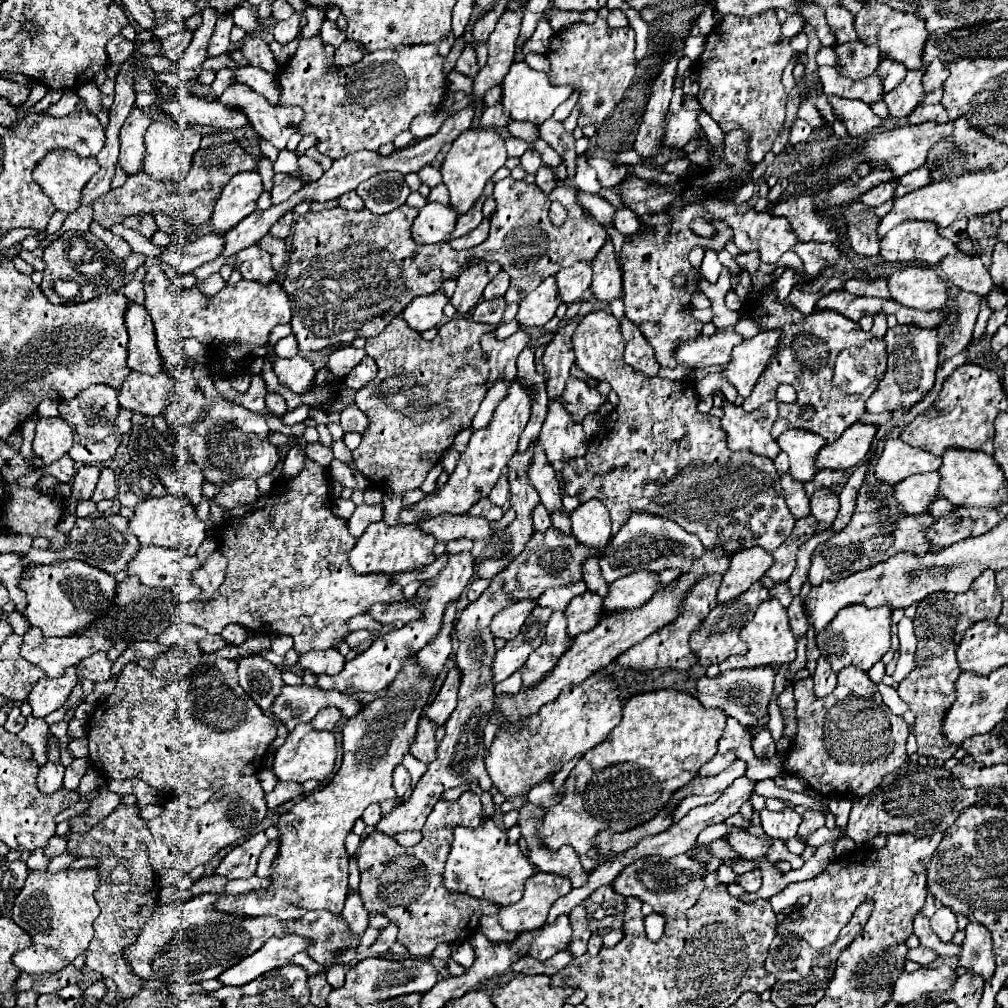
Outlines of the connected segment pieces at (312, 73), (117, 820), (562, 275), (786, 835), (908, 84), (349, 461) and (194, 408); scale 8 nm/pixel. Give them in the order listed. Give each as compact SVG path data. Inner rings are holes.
M319 35L309 41L299 39L297 53L279 69L279 105L297 105L303 109L299 133L315 135L315 147L331 159L341 159L347 153L363 149L377 151L381 145L391 143L401 131L409 129L417 115L441 107L445 75L441 71L443 57L437 53L437 45L407 45L401 49L375 51L351 67L329 69L327 65L334 53L333 45L323 43Z
M119 805L103 823L93 827L89 833L67 833L69 845L67 851L73 855L93 855L99 859L97 871L101 875L99 889L95 891L95 899L101 907L101 915L95 919L95 937L89 943L87 949L87 967L91 971L101 973L103 977L109 977L117 985L117 1003L135 997L143 989L143 979L139 979L133 969L125 961L125 949L137 941L139 931L143 929L145 921L153 915L153 909L157 907L157 895L159 885L155 881L153 869L147 859L147 845L153 841L147 823L139 817L137 805L127 807Z
M575 263L573 267L561 269L555 275L555 281L557 281L559 299L563 303L567 303L567 305L575 303L575 301L579 301L585 295L585 291L591 285L591 265Z
M785 807L781 811L761 811L761 825L765 833L773 839L789 841L795 837L797 827L801 823L801 815L793 807Z
M909 71L905 81L897 89L885 93L883 101L887 103L891 117L905 119L915 111L917 105L921 105L921 101L927 95L921 85L921 79L923 79L923 71Z
M337 439L335 445L333 445L333 453L335 453L335 459L339 459L341 463L349 465L349 467L355 467L355 459L353 459L353 453L347 449L345 441L343 439Z
M153 265L145 273L143 289L145 289L145 307L155 323L157 349L163 361L163 373L167 373L173 379L173 387L167 395L169 407L163 413L171 429L191 427L193 423L201 421L213 405L203 397L203 391L197 387L197 381L193 377L193 367L197 365L197 359L185 355L181 339L195 337L205 345L207 355L211 355L209 363L219 365L219 369L209 369L211 377L231 377L233 373L239 373L241 369L247 367L255 347L267 345L271 329L275 325L291 321L291 303L277 281L273 281L271 285L261 285L257 281L241 279L237 285L227 285L217 295L207 297L197 287L179 289L165 277L159 265ZM233 343L237 343L239 349L223 355L223 349Z

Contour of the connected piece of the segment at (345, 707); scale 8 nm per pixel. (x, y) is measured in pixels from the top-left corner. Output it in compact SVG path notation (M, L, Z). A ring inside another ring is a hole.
M285 685L269 707L269 713L275 715L275 719L279 719L291 731L297 723L311 721L323 707L335 705L343 711L343 717L353 717L353 713L359 713L359 709L367 705L367 701L373 701L377 697L385 697L385 691L375 695L363 691L345 695L337 691L321 691L307 685Z

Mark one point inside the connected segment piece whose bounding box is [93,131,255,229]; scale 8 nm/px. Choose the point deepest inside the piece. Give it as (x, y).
(220, 157)

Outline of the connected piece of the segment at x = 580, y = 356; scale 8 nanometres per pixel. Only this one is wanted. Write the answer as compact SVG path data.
M597 311L581 319L573 335L573 351L577 357L575 365L595 379L607 381L619 395L619 405L597 431L605 433L605 437L595 435L589 445L589 453L565 465L561 473L565 493L579 497L583 503L599 499L609 509L611 519L619 519L619 529L629 519L629 513L647 511L677 521L685 531L697 535L707 549L719 543L735 553L743 549L745 541L745 547L759 545L767 551L775 551L791 535L795 517L785 503L785 491L781 489L773 461L747 449L729 451L719 419L703 415L697 409L699 393L695 395L695 383L687 379L665 381L659 375L647 377L623 361L623 349L625 339L621 335L619 321L611 313Z

